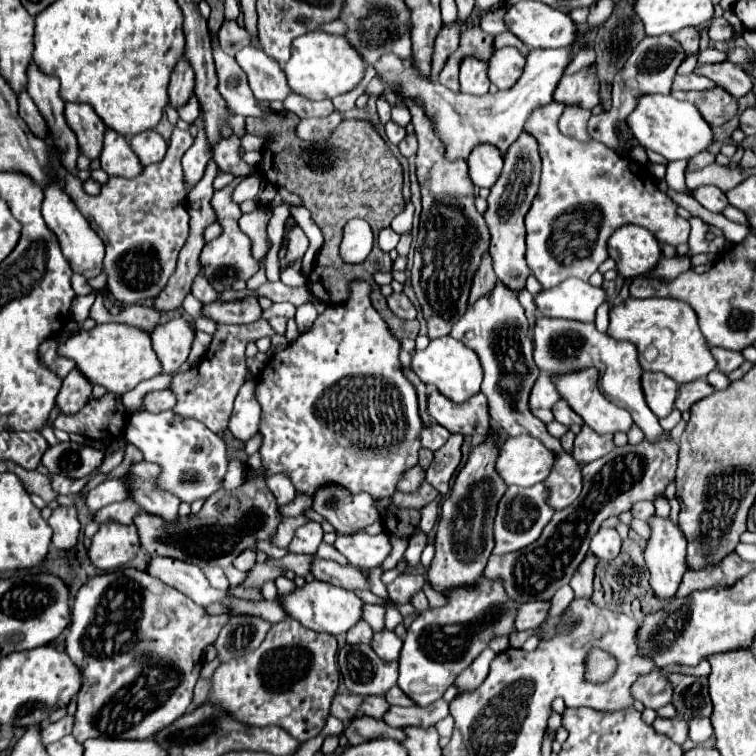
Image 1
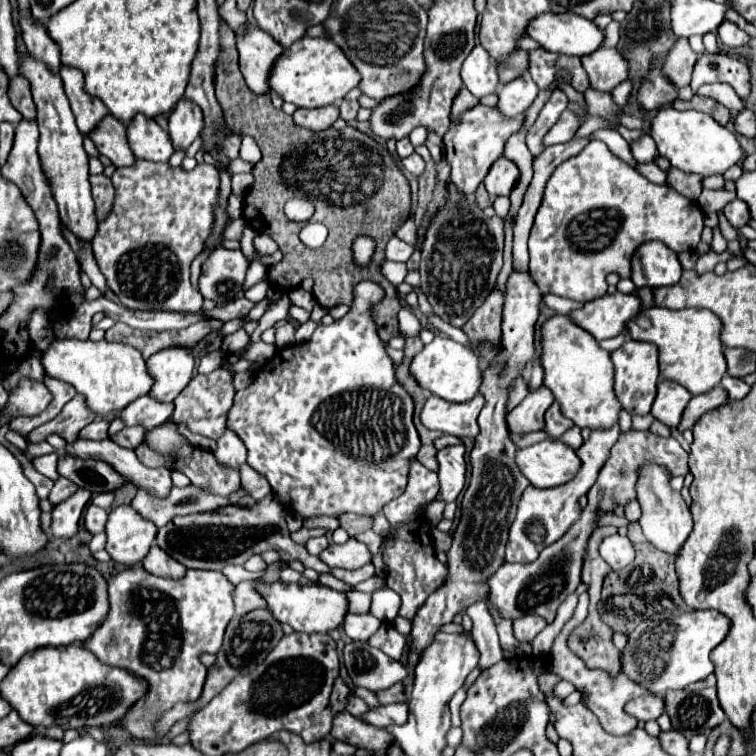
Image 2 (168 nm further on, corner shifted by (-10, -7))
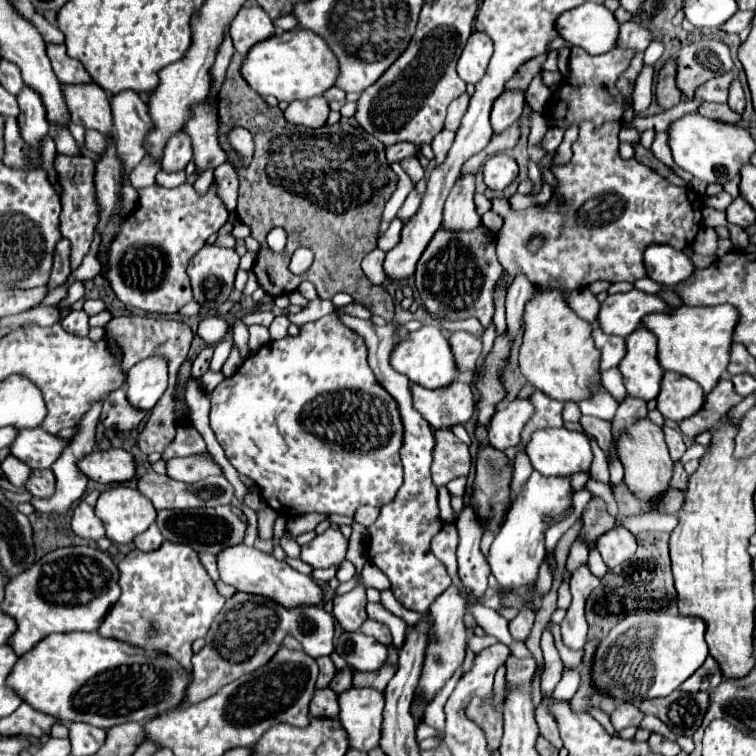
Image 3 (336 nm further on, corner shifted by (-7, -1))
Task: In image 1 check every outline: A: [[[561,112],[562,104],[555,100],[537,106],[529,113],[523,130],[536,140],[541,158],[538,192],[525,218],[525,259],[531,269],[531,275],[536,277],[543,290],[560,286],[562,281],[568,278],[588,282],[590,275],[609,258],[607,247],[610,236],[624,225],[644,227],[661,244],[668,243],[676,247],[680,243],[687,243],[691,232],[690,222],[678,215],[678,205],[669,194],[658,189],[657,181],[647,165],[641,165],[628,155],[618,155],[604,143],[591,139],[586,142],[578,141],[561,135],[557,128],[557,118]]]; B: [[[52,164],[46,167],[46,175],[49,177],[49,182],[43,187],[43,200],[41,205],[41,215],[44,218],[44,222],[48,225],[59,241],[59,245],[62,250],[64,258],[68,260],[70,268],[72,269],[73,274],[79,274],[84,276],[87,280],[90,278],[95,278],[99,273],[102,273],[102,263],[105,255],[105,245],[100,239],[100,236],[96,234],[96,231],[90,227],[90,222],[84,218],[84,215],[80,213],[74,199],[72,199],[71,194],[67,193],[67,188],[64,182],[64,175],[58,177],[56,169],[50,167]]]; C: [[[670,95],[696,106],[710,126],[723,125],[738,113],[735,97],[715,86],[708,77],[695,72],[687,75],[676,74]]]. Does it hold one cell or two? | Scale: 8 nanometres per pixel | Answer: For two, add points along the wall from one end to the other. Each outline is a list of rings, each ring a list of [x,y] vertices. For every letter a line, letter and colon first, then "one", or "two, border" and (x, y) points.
A: one
B: one
C: two, border (714, 86), (704, 90), (671, 90)

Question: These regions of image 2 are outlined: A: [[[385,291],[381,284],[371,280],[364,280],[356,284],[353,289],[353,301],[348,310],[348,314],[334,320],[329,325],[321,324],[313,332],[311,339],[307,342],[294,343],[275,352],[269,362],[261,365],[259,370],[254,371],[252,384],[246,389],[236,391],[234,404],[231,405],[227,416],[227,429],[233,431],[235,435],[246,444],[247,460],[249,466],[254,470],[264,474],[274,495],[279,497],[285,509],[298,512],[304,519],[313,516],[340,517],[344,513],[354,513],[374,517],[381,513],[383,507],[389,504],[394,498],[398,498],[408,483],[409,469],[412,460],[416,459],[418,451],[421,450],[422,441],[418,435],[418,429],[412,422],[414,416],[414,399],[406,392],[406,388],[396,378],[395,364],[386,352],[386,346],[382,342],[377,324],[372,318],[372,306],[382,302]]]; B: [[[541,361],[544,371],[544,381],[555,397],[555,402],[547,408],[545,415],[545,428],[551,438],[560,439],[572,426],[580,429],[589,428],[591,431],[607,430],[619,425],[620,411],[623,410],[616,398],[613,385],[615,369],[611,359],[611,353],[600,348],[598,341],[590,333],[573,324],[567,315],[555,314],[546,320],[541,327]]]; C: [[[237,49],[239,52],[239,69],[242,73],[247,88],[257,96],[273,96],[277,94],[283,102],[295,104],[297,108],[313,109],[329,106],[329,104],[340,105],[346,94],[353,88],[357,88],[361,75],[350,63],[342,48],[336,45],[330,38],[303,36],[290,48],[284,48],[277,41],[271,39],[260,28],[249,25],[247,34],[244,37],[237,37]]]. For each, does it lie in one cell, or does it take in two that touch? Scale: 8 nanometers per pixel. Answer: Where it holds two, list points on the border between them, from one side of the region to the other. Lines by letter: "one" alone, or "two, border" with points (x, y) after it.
A: one
B: two, border (555, 401), (561, 413), (574, 424)
C: two, border (285, 49), (274, 61), (270, 69), (269, 87), (274, 93)

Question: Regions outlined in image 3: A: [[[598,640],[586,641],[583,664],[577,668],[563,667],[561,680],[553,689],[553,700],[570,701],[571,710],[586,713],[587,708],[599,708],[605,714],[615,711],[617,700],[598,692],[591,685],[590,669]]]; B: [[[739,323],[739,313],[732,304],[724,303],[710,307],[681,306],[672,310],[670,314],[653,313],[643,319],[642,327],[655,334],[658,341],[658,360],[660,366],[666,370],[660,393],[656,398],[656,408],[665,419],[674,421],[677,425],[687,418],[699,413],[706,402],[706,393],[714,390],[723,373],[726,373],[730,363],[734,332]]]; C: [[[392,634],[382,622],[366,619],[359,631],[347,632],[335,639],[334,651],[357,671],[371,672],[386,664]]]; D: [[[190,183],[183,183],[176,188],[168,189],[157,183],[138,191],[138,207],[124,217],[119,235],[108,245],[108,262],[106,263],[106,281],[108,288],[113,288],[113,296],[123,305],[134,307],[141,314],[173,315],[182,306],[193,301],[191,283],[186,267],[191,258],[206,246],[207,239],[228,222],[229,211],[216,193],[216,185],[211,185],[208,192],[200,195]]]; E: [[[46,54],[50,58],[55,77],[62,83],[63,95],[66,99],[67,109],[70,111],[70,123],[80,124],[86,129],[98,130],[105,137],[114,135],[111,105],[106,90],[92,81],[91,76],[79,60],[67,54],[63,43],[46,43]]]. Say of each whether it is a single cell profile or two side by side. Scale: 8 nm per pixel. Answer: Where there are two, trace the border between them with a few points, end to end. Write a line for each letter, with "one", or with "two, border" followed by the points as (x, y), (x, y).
A: two, border (581, 666), (579, 669), (579, 685), (570, 700)
B: two, border (666, 371), (676, 371), (690, 377), (702, 387), (705, 393)
C: two, border (359, 631), (366, 635), (371, 635), (380, 643), (389, 647)
D: one
E: two, border (91, 81), (82, 84), (62, 85)

